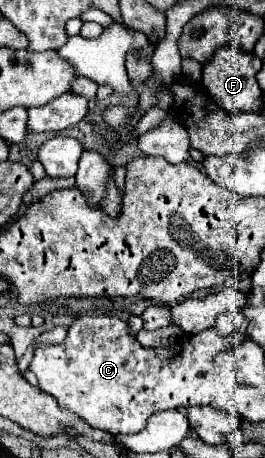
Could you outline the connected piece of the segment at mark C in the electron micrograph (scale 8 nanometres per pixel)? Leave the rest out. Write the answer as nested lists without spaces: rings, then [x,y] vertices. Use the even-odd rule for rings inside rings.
[[[82,316],[78,318],[70,330],[68,338],[56,346],[40,346],[34,352],[34,360],[30,370],[38,378],[38,388],[56,398],[62,410],[70,410],[88,422],[96,430],[118,434],[138,434],[148,418],[154,412],[170,410],[170,408],[188,408],[188,406],[208,406],[212,398],[212,378],[214,378],[214,356],[226,348],[240,344],[244,336],[236,332],[230,338],[222,338],[216,328],[210,328],[200,334],[184,336],[184,344],[174,344],[168,348],[142,348],[136,338],[128,334],[126,322],[116,316]],[[156,352],[172,352],[170,364],[154,366]]]

